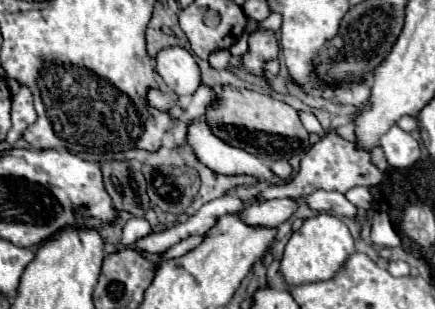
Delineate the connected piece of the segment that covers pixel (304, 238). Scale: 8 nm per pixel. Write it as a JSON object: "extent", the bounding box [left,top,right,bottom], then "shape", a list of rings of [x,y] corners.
{"extent":[280,213,354,285],"shape":[[[322,213],[322,215],[306,219],[302,229],[292,233],[280,261],[280,273],[282,273],[284,283],[288,285],[326,281],[336,275],[336,271],[346,263],[346,259],[352,253],[354,253],[354,239],[348,227],[338,217]]]}

